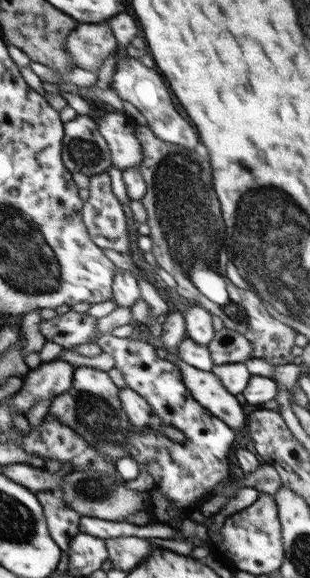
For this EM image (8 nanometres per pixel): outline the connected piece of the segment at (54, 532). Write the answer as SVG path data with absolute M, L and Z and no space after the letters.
M41 491L37 495L45 509L50 534L63 551L68 551L68 543L78 532L80 515L67 507L59 491Z

